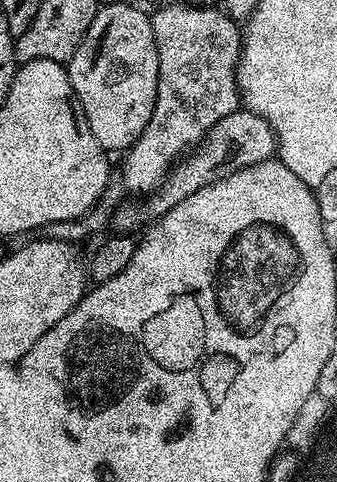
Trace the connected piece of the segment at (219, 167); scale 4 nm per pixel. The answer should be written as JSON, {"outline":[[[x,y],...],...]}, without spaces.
{"outline":[[[238,109],[232,111],[223,121],[216,123],[203,142],[192,153],[186,154],[170,170],[167,176],[167,188],[174,202],[183,201],[191,193],[203,189],[215,179],[222,179],[239,169],[247,169],[256,163],[274,158],[278,150],[277,135],[263,117],[253,111]]]}

